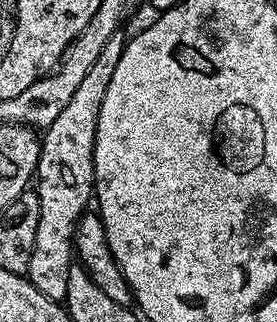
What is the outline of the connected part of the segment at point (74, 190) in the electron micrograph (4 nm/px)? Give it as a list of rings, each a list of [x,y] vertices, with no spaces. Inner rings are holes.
[[[122,33],[109,36],[109,42],[93,60],[87,75],[81,79],[77,92],[73,92],[69,104],[65,104],[61,116],[53,120],[53,124],[47,127],[41,138],[39,148],[39,165],[37,167],[37,182],[39,178],[39,219],[37,220],[37,240],[33,244],[33,256],[29,256],[29,268],[26,278],[41,292],[41,296],[49,296],[49,300],[62,303],[65,299],[65,288],[69,284],[69,268],[73,265],[73,239],[77,229],[77,223],[88,209],[95,188],[95,173],[93,172],[93,148],[95,147],[95,133],[97,132],[97,116],[101,108],[101,100],[105,100],[105,92],[109,88],[109,80],[113,71],[117,69],[117,60],[121,60],[121,52],[125,45]]]

